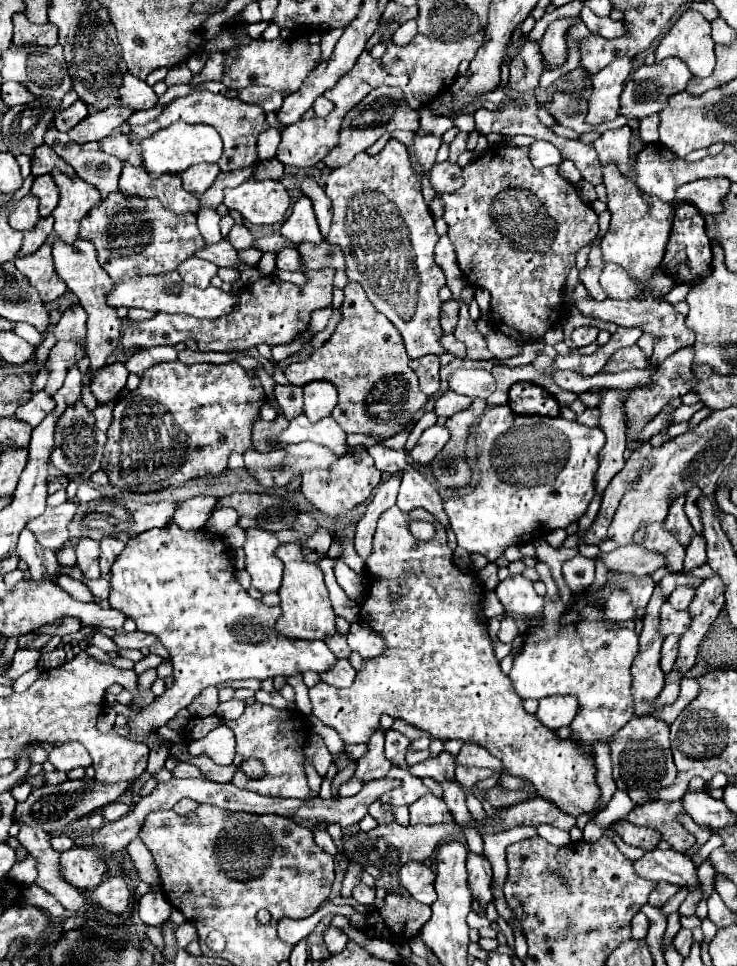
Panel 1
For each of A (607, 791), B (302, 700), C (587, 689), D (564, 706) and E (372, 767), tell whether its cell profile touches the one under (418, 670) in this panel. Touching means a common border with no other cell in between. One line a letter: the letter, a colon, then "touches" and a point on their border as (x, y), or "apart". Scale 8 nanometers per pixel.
A: touches (595, 781)
B: touches (310, 701)
C: touches (514, 688)
D: touches (542, 724)
E: touches (372, 734)

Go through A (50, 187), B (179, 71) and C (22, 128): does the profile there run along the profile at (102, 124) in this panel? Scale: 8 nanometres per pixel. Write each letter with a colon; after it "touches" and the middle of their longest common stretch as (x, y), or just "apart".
A: apart
B: apart
C: apart

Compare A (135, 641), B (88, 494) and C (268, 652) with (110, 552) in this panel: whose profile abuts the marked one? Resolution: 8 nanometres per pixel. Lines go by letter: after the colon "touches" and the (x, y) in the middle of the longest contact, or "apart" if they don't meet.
A: apart
B: apart
C: touches (115, 560)

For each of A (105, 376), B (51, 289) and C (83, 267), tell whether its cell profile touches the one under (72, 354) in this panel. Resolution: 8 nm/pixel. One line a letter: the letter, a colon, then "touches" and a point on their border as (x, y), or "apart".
A: apart
B: apart
C: touches (85, 349)

